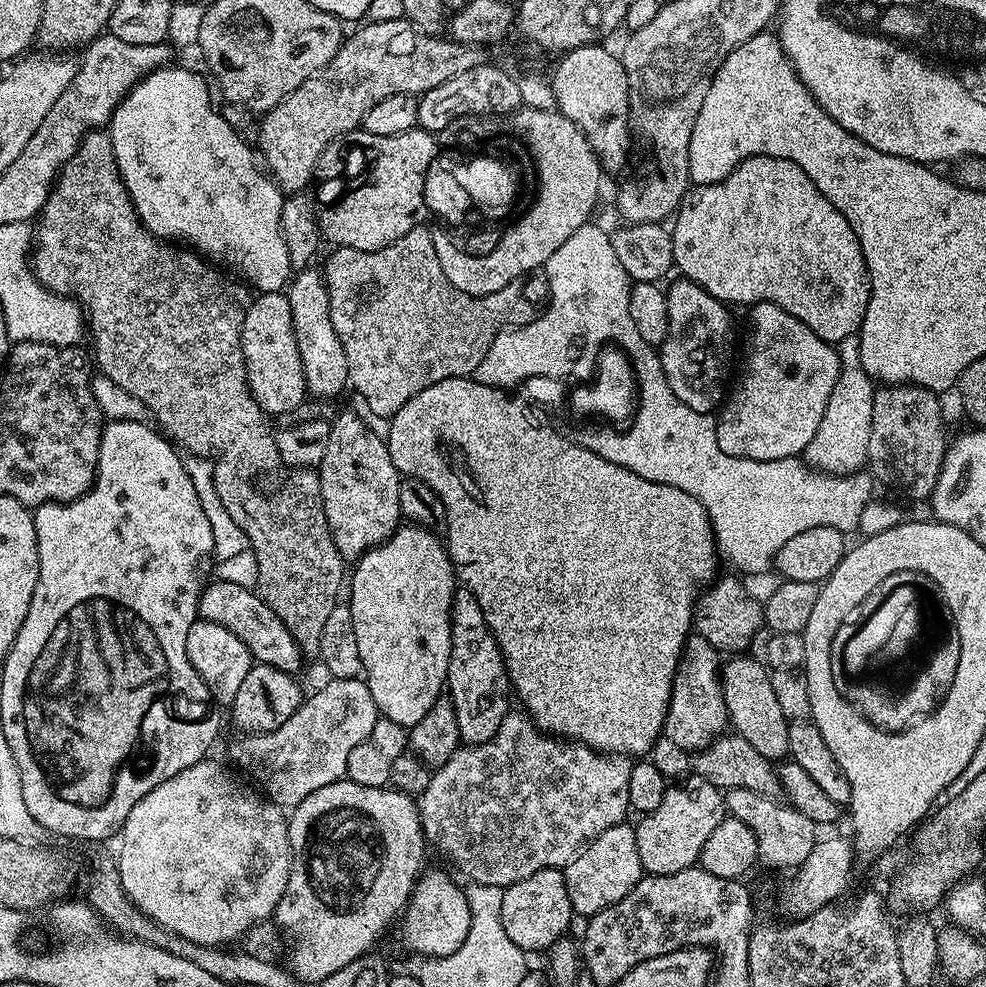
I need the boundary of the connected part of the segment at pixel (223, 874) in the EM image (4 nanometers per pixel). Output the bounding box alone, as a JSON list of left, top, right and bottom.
[114,758,292,948]

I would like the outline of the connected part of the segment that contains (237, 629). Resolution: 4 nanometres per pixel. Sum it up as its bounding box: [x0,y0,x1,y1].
[198,579,302,673]

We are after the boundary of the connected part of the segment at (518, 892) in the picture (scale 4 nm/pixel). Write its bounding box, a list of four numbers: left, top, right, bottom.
[502,868,574,954]

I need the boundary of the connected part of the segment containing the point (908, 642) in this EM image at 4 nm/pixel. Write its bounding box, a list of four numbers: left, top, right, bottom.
[830,572,960,733]

